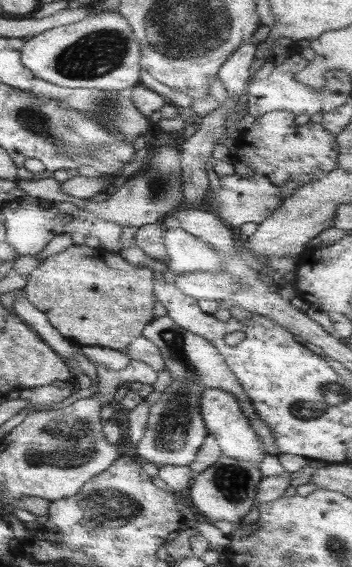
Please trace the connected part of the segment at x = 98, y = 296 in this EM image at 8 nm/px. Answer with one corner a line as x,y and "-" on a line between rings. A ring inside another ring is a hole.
71,245
62,252
44,258
28,272
22,288
24,297
39,312
46,315
49,324
69,342
77,346
96,346
120,351
126,348
134,338
141,334
141,329
153,320
154,278
148,266
135,266
107,251
86,245

